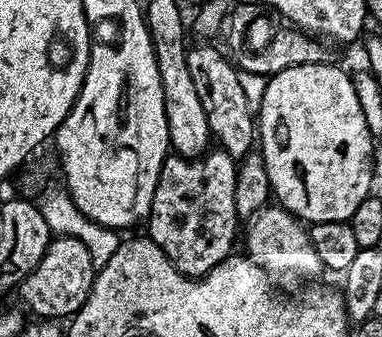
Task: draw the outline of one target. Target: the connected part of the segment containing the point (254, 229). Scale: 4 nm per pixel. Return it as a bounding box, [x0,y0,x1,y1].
[244,206,323,289]

